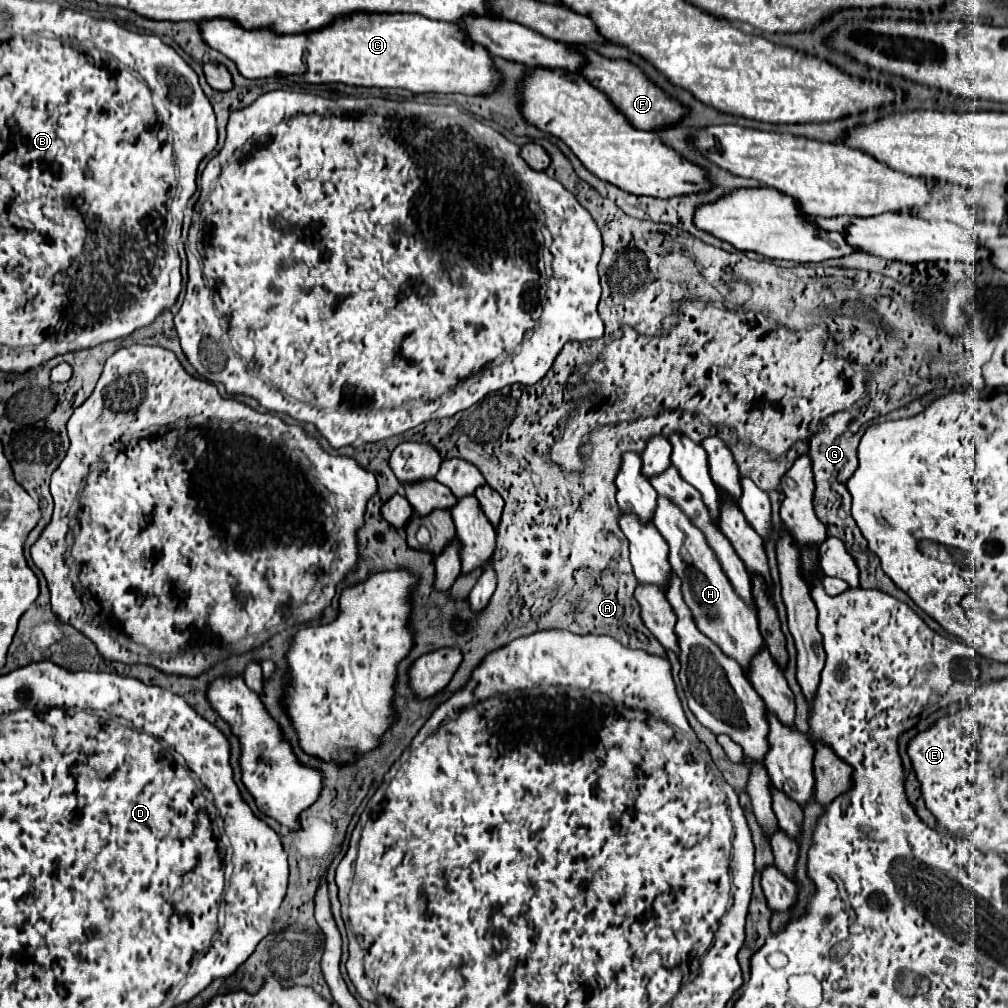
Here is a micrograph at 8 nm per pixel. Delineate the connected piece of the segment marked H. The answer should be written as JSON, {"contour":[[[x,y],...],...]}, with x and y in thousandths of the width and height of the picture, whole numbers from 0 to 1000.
{"contour":[[[654,493],[648,511],[648,521],[654,525],[654,529],[664,541],[664,559],[676,574],[678,594],[688,608],[691,624],[701,630],[707,638],[711,638],[713,644],[719,646],[721,652],[729,654],[735,660],[737,668],[741,668],[747,652],[757,644],[757,632],[753,628],[749,604],[745,604],[733,594],[723,574],[715,566],[705,543],[699,539],[699,533],[672,501]]]}

